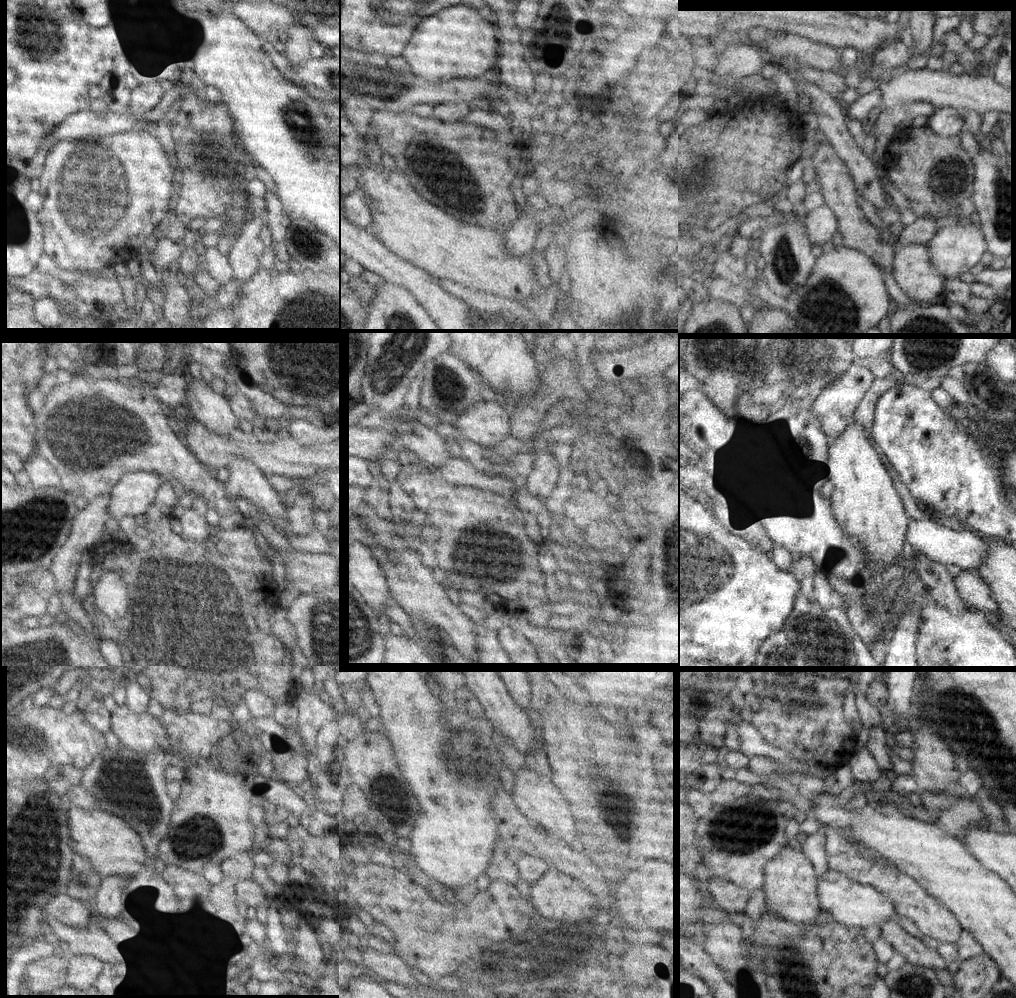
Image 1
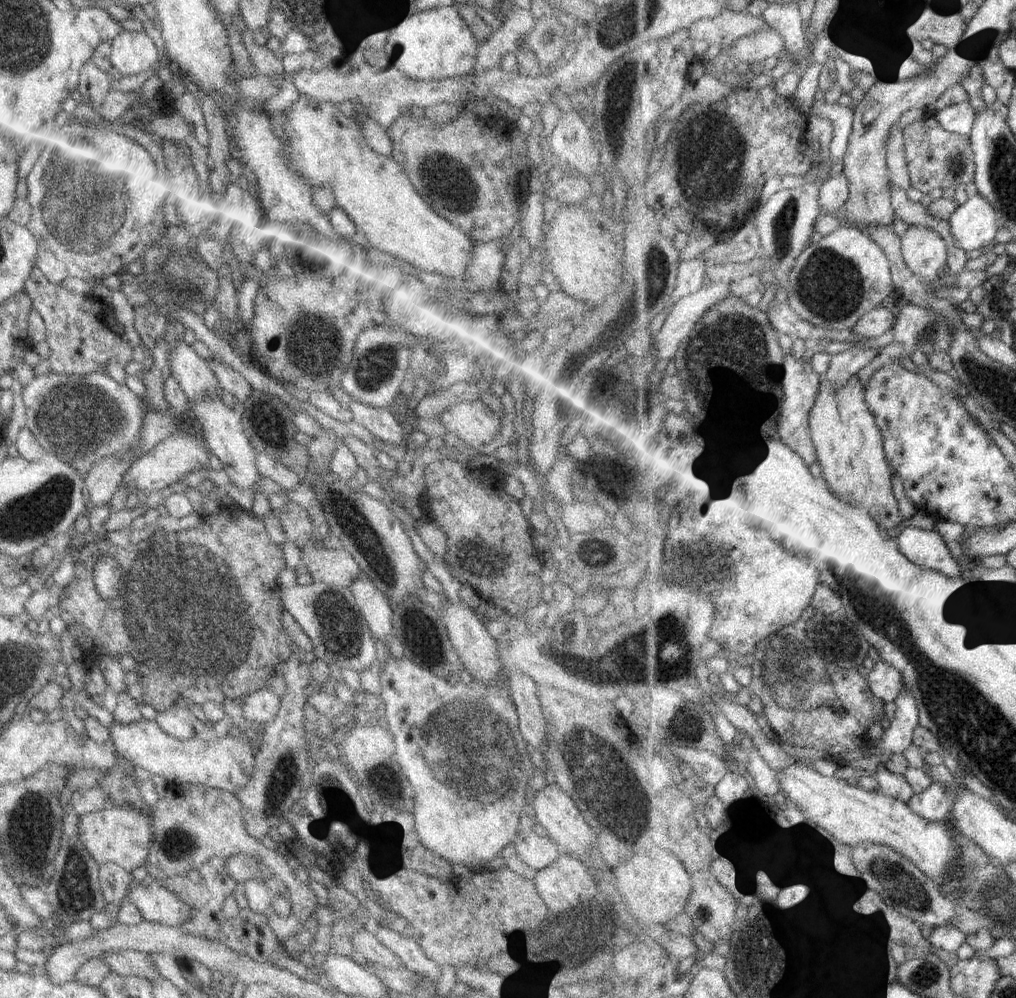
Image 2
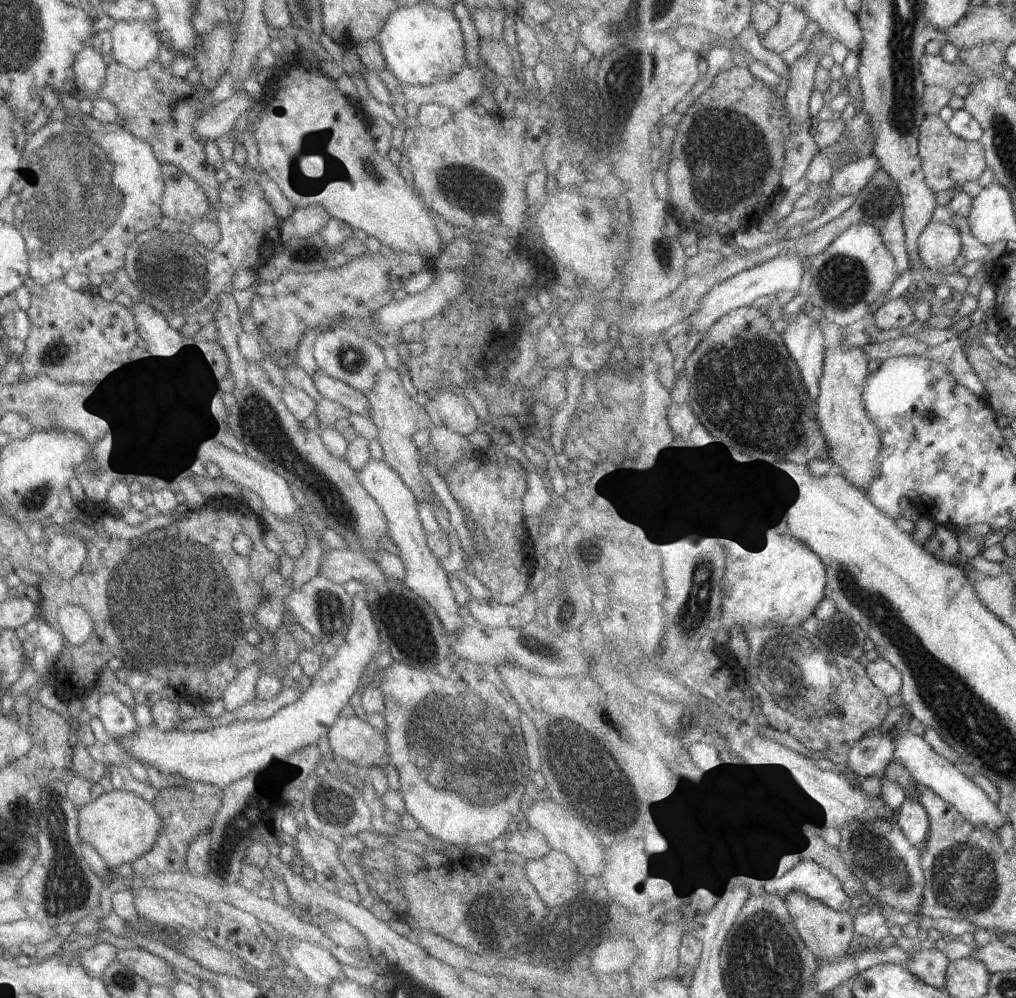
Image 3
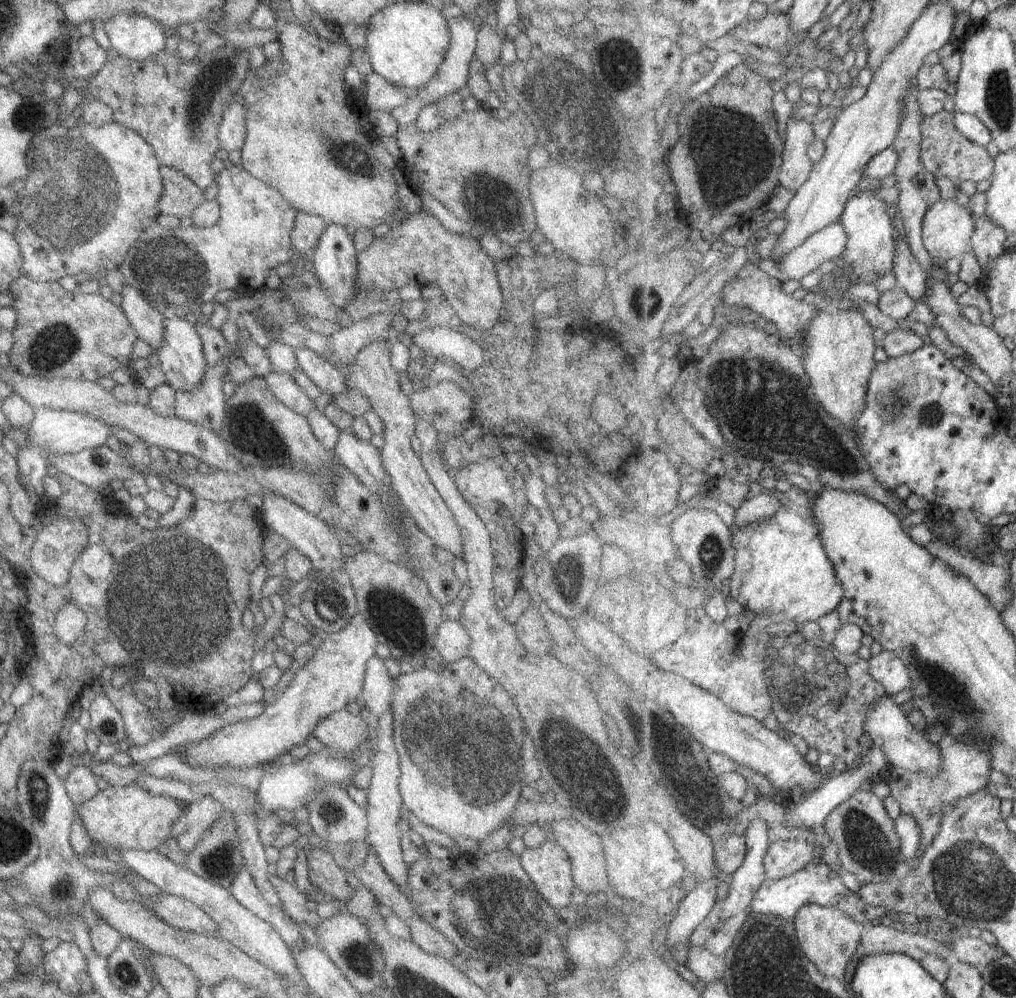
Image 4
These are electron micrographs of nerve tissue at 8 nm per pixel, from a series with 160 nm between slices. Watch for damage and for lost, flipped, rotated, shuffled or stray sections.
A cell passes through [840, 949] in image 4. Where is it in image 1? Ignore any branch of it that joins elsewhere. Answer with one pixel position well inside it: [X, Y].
[792, 887]

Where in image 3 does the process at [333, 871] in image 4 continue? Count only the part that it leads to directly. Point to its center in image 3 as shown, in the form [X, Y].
[317, 852]

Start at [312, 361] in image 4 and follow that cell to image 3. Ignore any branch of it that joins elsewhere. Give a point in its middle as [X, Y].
[345, 396]

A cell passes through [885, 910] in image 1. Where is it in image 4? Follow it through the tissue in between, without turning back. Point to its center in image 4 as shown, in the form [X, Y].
[821, 885]

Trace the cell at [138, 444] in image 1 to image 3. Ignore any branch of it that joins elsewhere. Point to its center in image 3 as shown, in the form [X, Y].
[47, 405]

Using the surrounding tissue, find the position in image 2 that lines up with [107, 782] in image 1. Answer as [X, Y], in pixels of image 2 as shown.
[105, 789]

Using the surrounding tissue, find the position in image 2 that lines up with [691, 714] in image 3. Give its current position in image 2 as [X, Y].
[696, 717]

